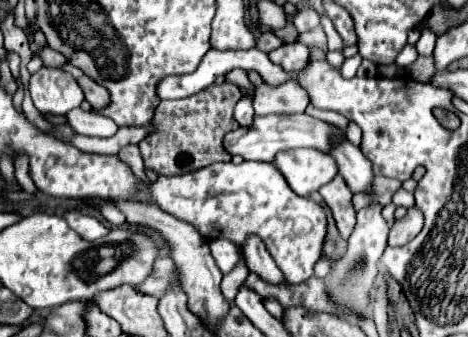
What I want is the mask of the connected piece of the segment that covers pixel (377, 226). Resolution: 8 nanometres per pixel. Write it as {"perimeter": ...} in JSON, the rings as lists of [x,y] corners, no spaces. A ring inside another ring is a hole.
{"perimeter":[[[371,202],[363,210],[357,212],[357,226],[353,234],[349,236],[349,248],[345,256],[335,264],[335,270],[325,278],[325,286],[333,298],[335,304],[347,308],[349,312],[355,314],[367,314],[369,312],[369,290],[373,286],[373,280],[377,276],[377,262],[387,246],[387,234],[389,234],[389,224],[381,214],[383,206],[379,202]]]}

